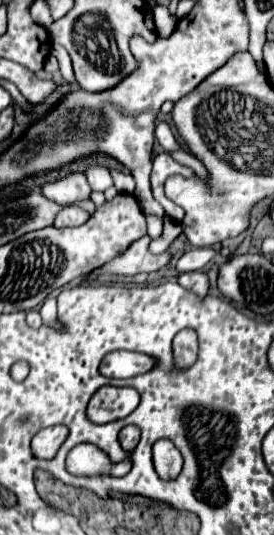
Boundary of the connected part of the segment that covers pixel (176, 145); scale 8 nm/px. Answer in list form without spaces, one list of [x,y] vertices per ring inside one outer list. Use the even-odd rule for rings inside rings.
[[[167,123],[157,125],[157,129],[155,129],[155,139],[159,141],[159,145],[161,145],[165,151],[177,151],[177,149],[181,149],[181,143],[177,141],[175,133],[171,131],[171,127],[169,127]]]

